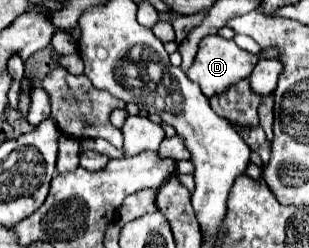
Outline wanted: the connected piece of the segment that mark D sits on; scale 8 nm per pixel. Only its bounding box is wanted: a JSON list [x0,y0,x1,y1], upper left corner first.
[188,35,278,97]

